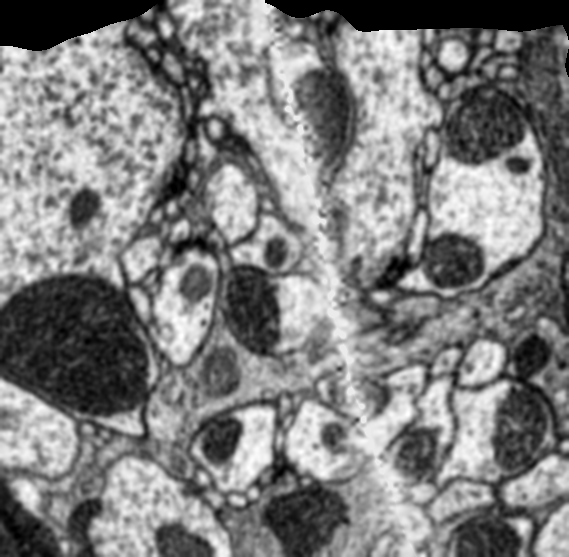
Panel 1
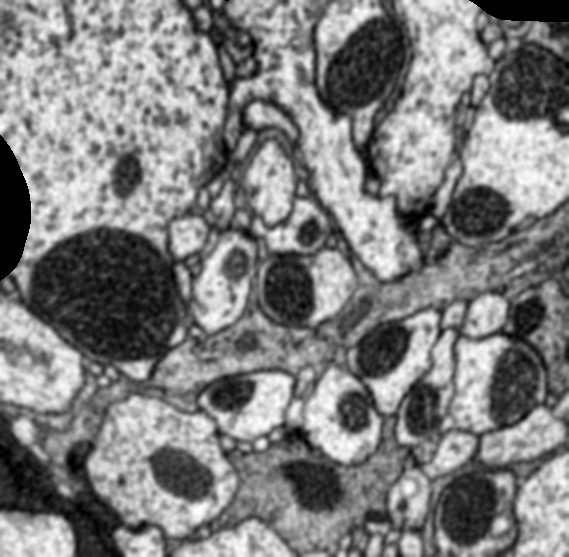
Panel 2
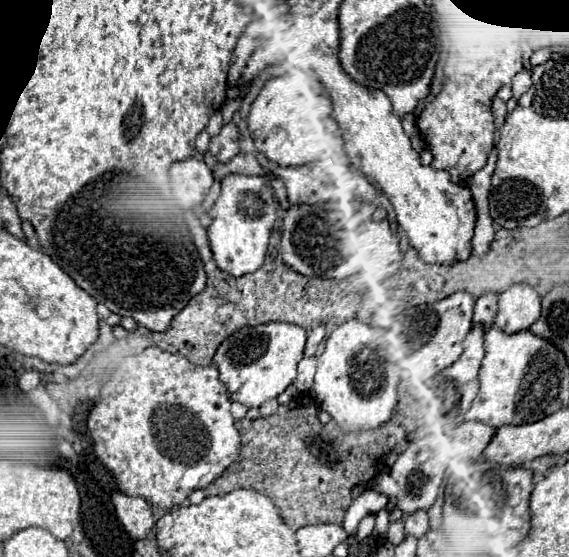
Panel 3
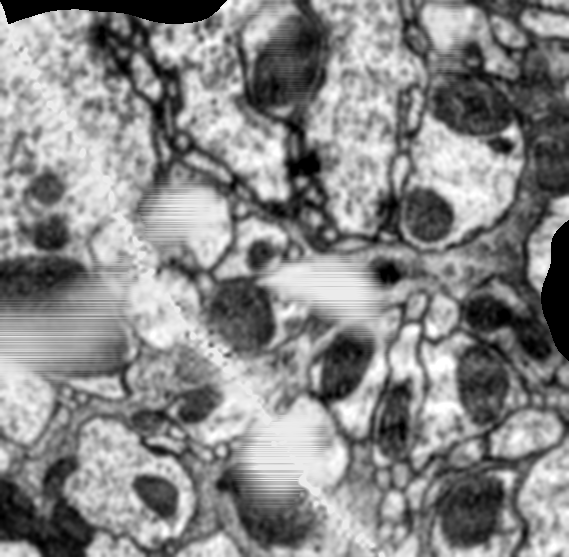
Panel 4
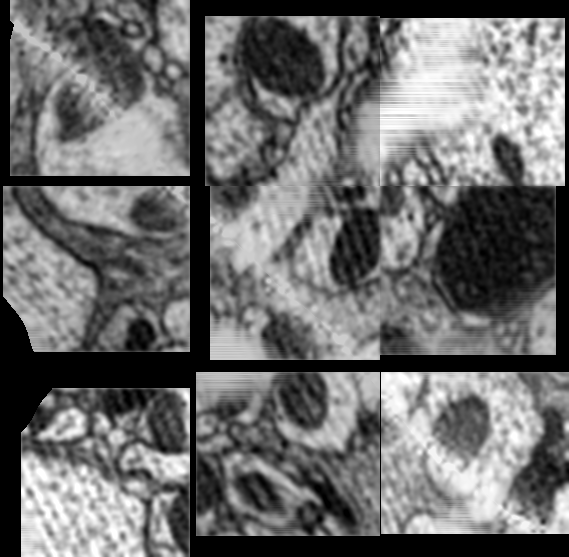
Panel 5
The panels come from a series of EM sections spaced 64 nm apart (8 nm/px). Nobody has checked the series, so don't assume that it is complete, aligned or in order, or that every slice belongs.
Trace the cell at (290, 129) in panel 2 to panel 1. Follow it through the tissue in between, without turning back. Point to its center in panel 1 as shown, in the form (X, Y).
(215, 130)

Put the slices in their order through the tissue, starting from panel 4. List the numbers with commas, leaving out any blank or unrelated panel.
4, 1, 2, 3, 5

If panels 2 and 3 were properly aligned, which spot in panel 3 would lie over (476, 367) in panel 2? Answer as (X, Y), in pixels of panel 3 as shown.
(508, 360)

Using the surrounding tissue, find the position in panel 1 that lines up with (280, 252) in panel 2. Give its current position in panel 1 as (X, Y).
(243, 268)

